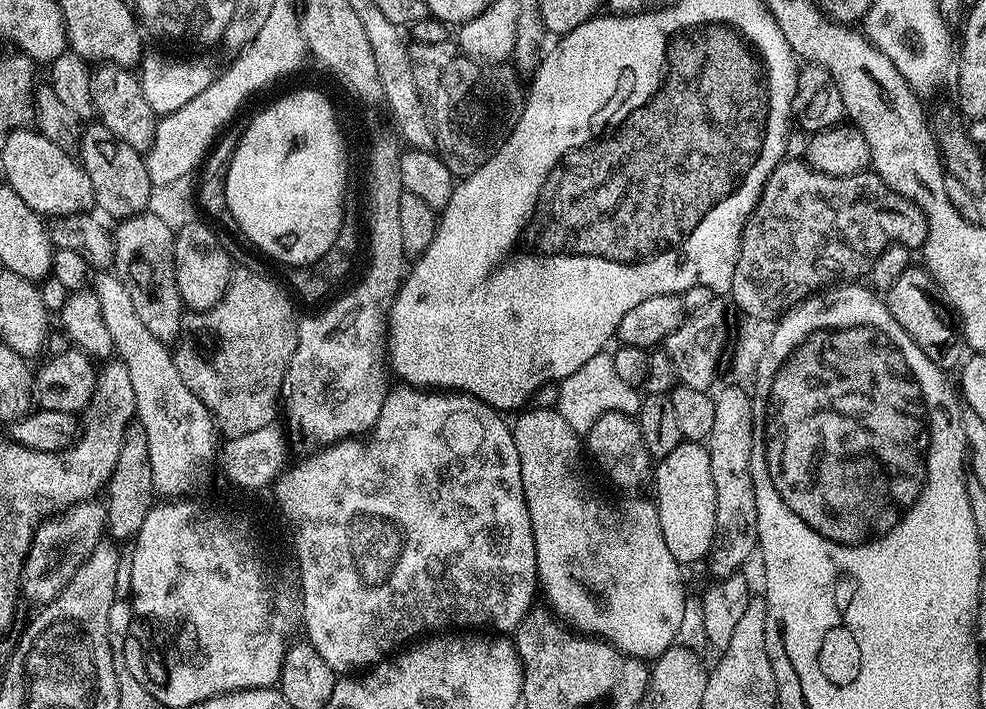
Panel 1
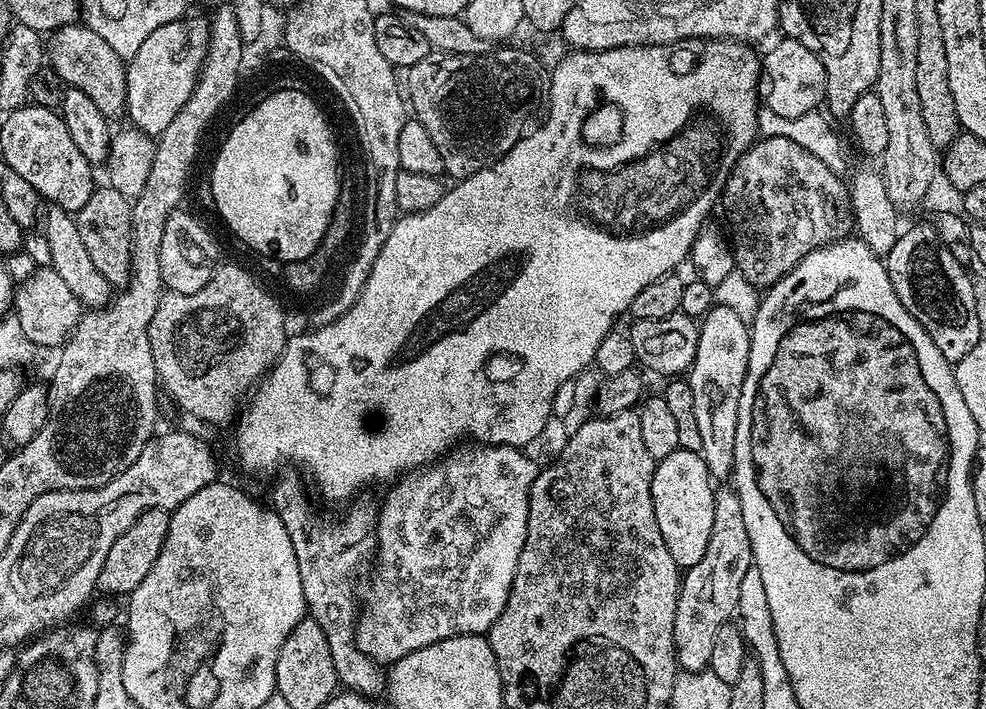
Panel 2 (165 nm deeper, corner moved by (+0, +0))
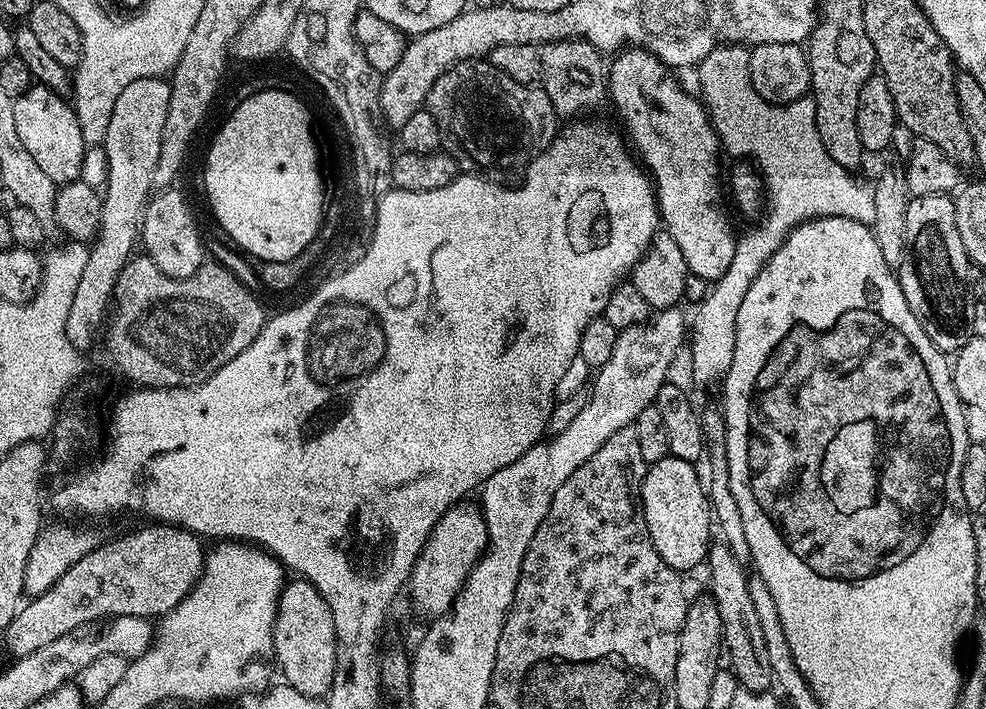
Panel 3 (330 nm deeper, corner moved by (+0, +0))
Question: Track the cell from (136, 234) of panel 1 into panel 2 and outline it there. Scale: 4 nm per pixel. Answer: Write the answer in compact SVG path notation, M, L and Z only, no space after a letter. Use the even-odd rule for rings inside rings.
M100 186L75 218L78 234L82 234L94 266L102 270L102 278L114 286L127 284L132 275L132 200L112 187Z

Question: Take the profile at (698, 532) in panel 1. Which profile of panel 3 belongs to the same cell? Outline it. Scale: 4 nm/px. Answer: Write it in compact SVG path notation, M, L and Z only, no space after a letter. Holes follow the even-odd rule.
M669 455L645 471L644 483L638 493L638 504L654 542L654 550L658 550L666 566L681 574L705 563L710 547L708 535L714 532L708 494L702 480L700 484L696 470L690 462Z

